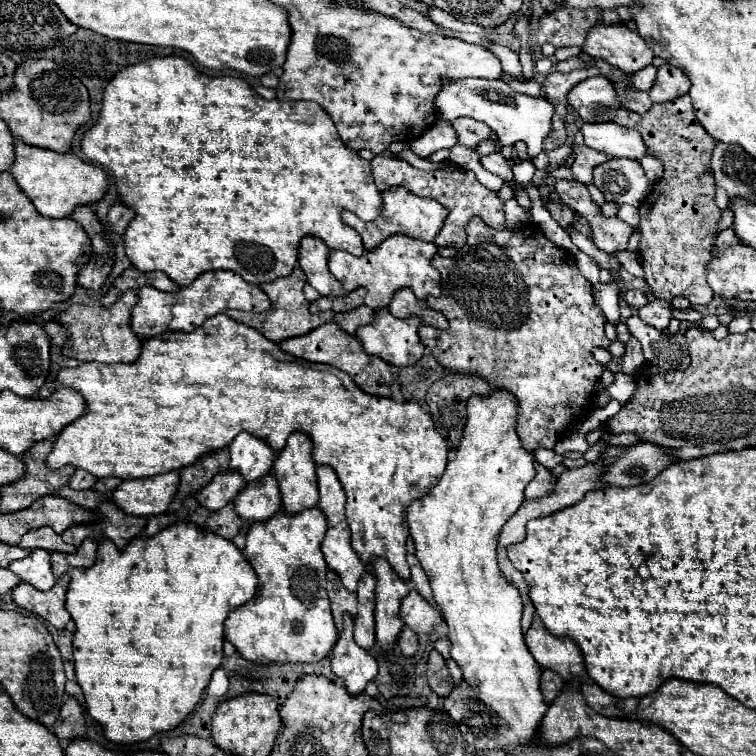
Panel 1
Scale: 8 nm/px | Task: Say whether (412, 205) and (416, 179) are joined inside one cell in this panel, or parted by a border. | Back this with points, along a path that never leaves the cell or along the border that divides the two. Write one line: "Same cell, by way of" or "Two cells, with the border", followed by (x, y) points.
Two cells, with the border (387, 191), (390, 188), (401, 186), (407, 188), (416, 196), (430, 197), (441, 204)

